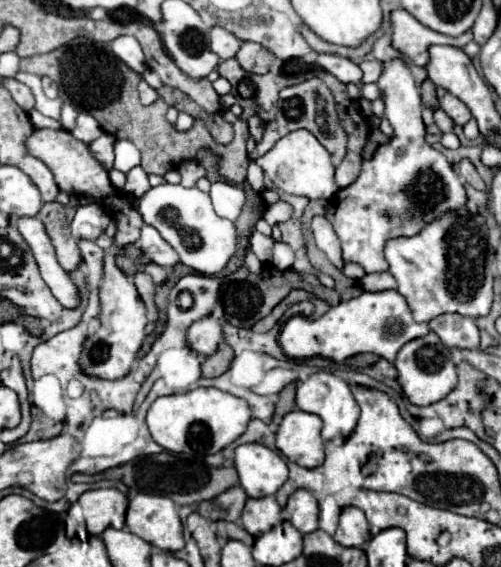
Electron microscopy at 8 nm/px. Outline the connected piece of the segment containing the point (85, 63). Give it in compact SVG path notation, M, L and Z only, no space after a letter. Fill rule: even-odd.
M78 37L70 45L60 47L56 51L50 51L46 55L34 55L20 61L20 71L36 73L40 77L50 77L60 87L60 99L64 103L70 103L76 111L90 113L106 133L114 135L116 139L132 141L140 153L142 153L142 169L146 173L164 175L170 169L178 169L182 161L196 161L196 153L200 149L208 149L218 157L218 171L222 177L226 177L230 183L240 185L246 181L246 169L250 165L248 153L246 153L246 141L248 141L248 123L236 121L234 125L234 139L228 145L220 145L212 139L208 129L202 125L202 121L194 121L194 127L186 133L180 133L166 121L168 105L162 107L144 107L138 101L138 83L140 75L128 69L112 51L108 43L92 41Z

